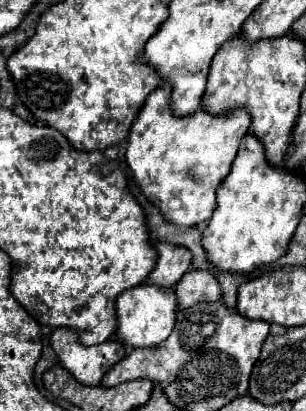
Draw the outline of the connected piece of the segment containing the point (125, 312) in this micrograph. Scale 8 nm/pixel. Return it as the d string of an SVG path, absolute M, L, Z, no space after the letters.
M136 285L126 289L116 301L118 313L118 331L116 339L120 339L128 347L154 347L168 339L176 323L176 307L178 299L174 287L160 287L160 285Z

